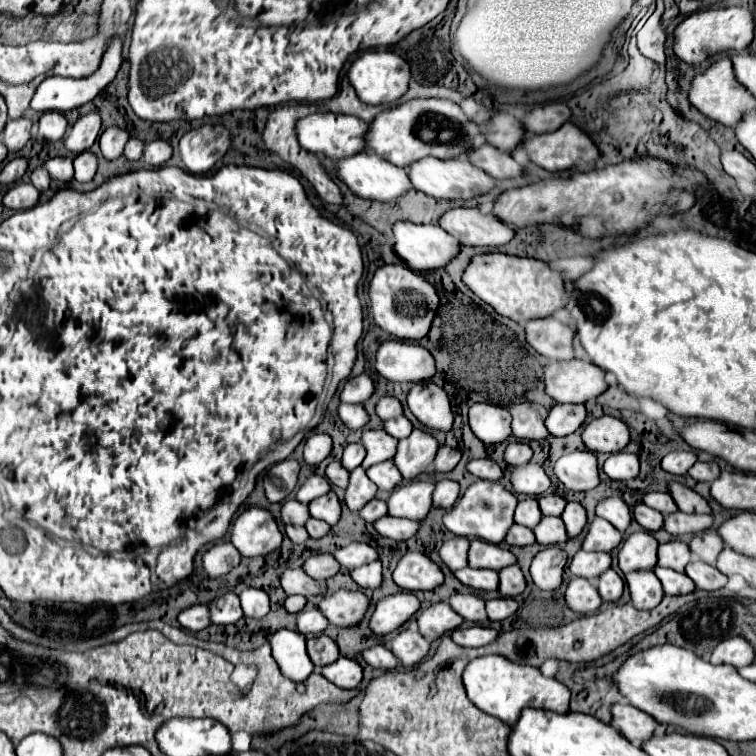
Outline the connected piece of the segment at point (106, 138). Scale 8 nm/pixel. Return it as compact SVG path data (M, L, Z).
M108 127L104 129L104 133L100 135L100 151L106 159L118 159L124 153L124 145L130 139L128 131L120 129L120 127Z

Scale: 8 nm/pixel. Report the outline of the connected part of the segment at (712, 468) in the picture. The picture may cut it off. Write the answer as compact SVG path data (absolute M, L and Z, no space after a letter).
M698 461L698 463L692 465L692 469L688 471L688 475L692 479L696 479L696 481L708 481L708 483L712 483L720 475L720 467L714 461L710 461L710 463Z

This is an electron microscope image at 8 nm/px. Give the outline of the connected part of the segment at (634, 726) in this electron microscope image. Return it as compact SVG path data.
M616 703L612 707L612 725L634 745L642 747L644 741L648 741L656 727L660 725L654 717L650 717L648 713L632 707L632 705L620 705Z

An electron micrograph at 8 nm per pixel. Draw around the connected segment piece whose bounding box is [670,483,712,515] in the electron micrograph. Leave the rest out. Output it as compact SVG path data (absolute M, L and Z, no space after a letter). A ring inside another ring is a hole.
M670 483L670 493L672 493L676 505L680 507L680 511L684 511L684 513L706 513L706 515L712 515L712 509L710 509L708 501L704 497L700 497L696 491L688 489L686 485Z

